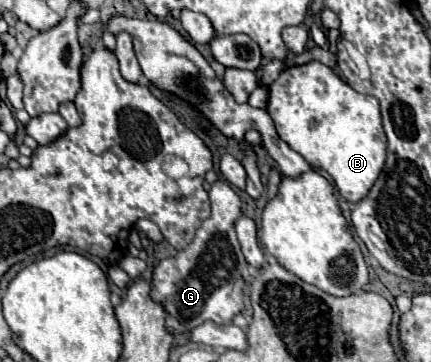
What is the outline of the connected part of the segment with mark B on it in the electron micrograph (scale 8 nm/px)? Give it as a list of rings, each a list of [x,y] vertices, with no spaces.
[[[313,60],[303,66],[289,66],[279,74],[279,78],[269,86],[267,112],[275,122],[279,138],[287,142],[291,150],[299,152],[311,166],[327,172],[345,200],[359,202],[367,196],[383,170],[387,150],[387,136],[381,126],[379,102],[373,96],[355,92],[329,66]]]

